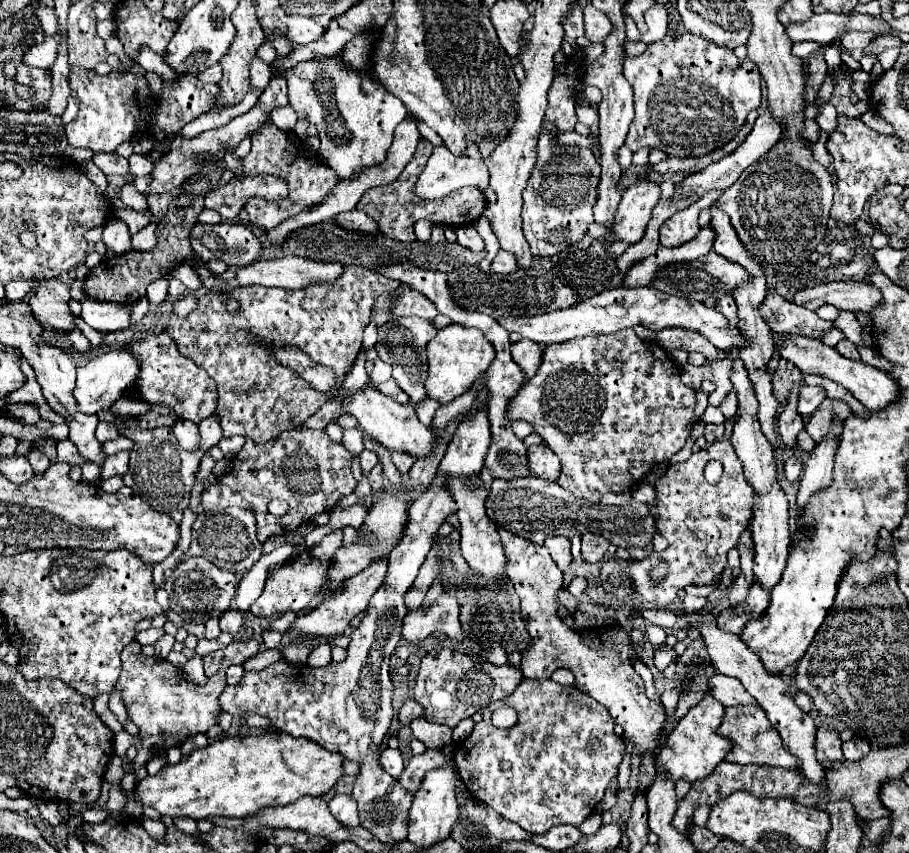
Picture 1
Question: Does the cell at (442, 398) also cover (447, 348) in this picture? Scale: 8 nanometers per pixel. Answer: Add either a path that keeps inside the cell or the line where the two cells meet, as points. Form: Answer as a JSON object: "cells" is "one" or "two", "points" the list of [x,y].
{"cells":"one","points":[[445,373]]}

